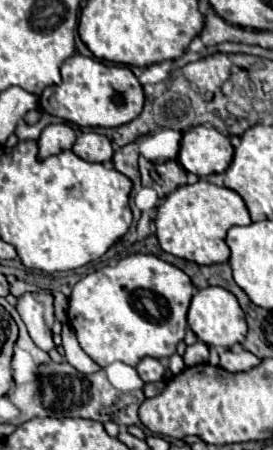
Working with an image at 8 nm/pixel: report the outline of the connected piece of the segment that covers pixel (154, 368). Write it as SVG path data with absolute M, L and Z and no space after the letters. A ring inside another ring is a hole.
M143 358L137 364L137 372L143 382L159 382L165 380L165 366L157 358Z

